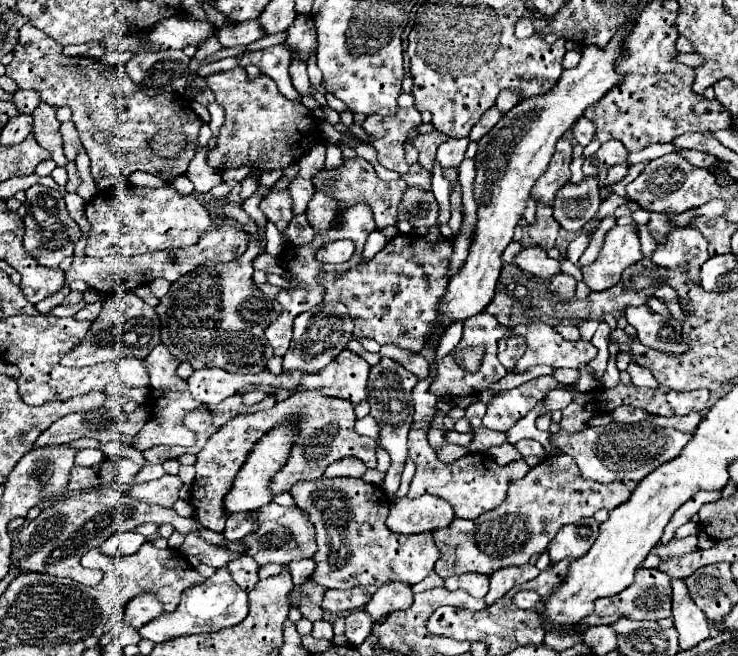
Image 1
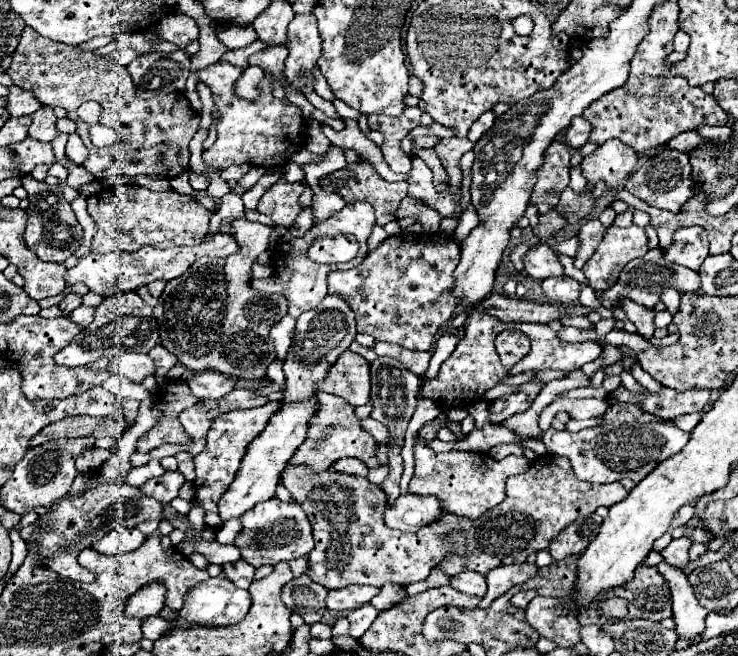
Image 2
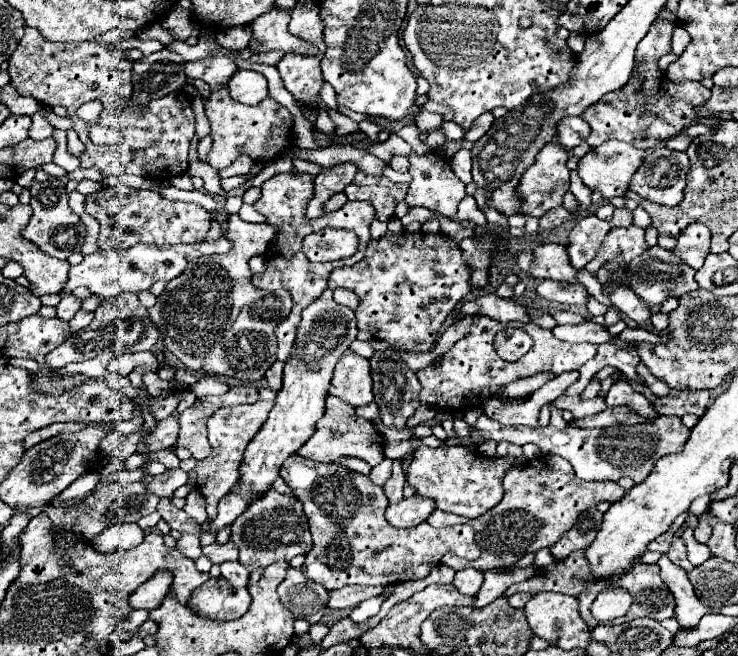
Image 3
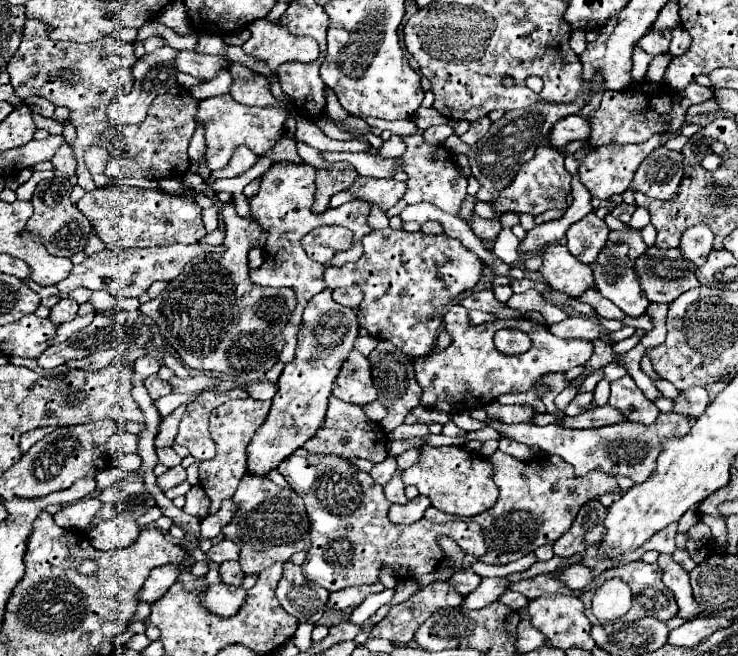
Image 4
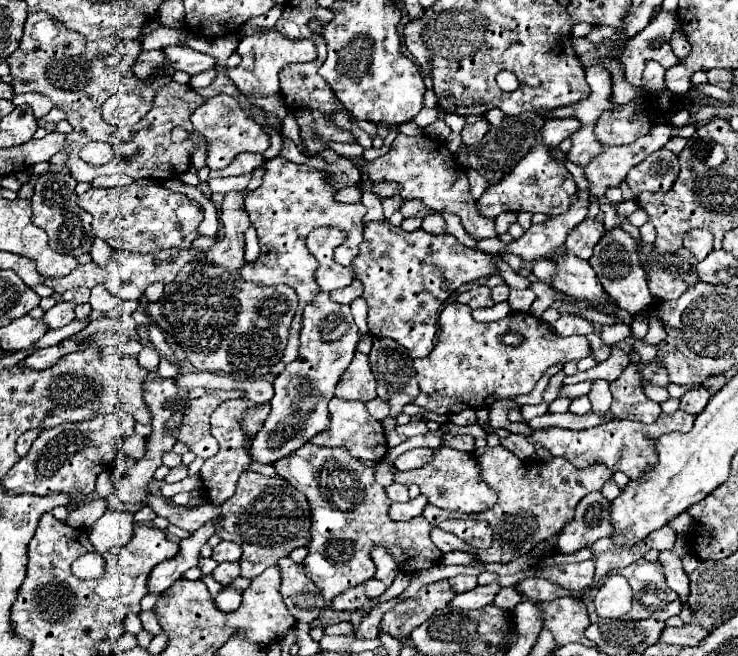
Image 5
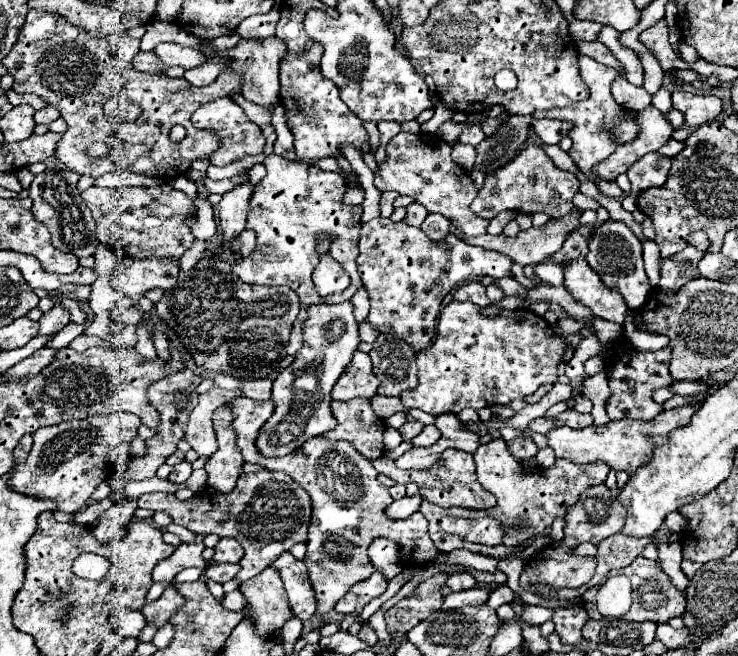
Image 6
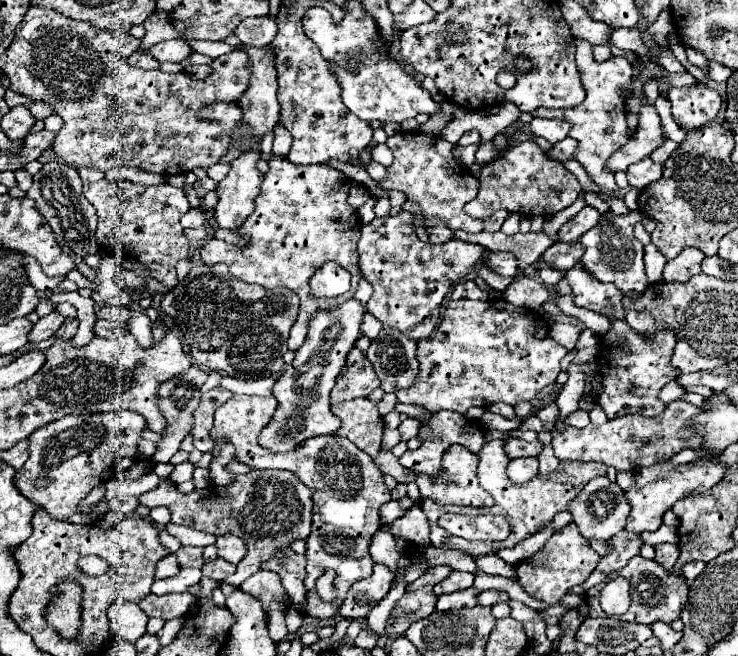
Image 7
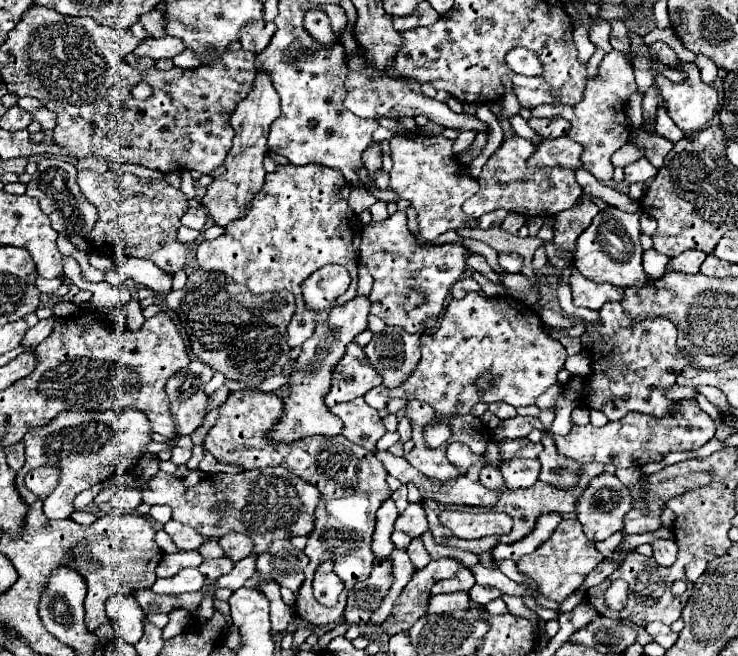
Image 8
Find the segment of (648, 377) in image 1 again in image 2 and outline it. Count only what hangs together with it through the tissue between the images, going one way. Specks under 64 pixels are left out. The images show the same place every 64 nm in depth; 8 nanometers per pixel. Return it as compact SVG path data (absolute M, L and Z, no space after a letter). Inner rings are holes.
M634 364L632 366L632 370L630 370L630 374L636 378L636 382L640 382L648 392L660 392L664 386L660 384L660 382L656 382L648 372L644 372L642 368L640 368L640 364Z

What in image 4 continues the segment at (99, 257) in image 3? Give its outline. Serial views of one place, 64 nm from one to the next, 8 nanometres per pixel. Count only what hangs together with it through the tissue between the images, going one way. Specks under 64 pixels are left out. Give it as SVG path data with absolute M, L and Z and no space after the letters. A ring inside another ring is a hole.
M172 244L166 248L146 248L146 250L104 250L98 256L86 258L82 264L78 264L78 270L72 270L68 278L56 284L60 298L66 298L74 288L84 286L90 290L106 290L112 296L128 296L128 298L140 298L148 286L156 280L170 282L174 280L182 268L198 254L202 252L212 252L212 250L222 250L222 246L208 246L208 244Z

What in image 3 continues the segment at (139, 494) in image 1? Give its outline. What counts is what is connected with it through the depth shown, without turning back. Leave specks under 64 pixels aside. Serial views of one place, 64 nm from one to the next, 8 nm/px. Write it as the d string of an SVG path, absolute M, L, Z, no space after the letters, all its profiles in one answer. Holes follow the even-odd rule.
M174 468L174 470L166 470L160 476L154 476L154 480L148 484L148 490L154 492L156 496L170 498L172 492L186 482L188 482L188 474L182 468Z

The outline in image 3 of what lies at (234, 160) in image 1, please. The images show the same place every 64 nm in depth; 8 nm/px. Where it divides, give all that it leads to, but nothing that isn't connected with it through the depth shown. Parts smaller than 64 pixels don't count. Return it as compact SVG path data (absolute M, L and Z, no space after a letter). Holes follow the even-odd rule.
M224 56L216 58L202 58L194 62L184 62L184 72L190 78L202 78L208 86L212 86L212 96L206 100L204 110L206 118L210 122L210 136L212 136L212 148L208 152L208 164L216 170L230 166L230 162L240 154L240 148L252 158L252 160L274 160L286 146L294 144L292 138L292 114L278 104L272 98L266 98L258 106L246 106L240 102L234 102L228 94L228 80L238 70L238 66Z

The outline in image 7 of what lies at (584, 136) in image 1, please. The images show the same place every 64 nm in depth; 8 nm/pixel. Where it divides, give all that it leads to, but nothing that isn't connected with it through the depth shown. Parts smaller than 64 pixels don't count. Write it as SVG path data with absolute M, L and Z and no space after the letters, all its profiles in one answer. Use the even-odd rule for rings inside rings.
M534 118L530 122L530 130L536 136L546 138L550 144L556 144L564 140L570 132L570 124L566 120L546 120L546 118Z

